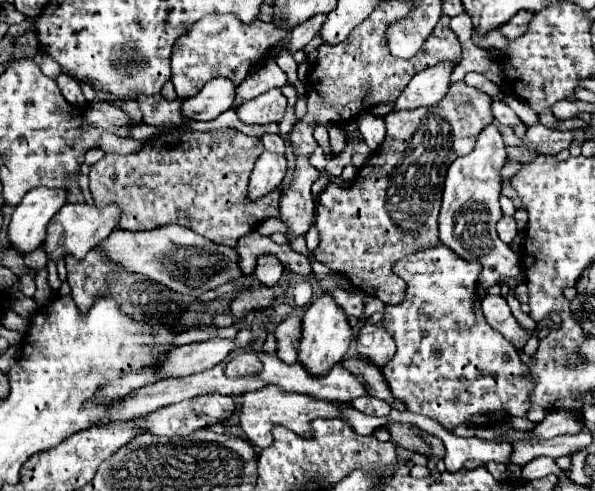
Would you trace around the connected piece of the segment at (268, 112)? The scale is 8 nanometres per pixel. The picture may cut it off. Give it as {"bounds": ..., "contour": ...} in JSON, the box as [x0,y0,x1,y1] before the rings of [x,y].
{"bounds":[235,88,287,126],"contour":[[[271,88],[265,94],[243,102],[235,110],[239,120],[245,124],[267,126],[271,122],[277,122],[277,124],[281,122],[285,106],[287,106],[287,98],[283,96],[283,92],[279,88]]]}

